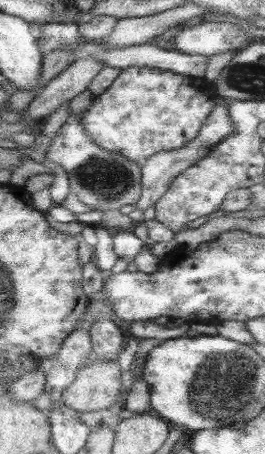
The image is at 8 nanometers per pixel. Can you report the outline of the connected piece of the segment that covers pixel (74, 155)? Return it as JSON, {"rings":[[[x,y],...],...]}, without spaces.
{"rings":[[[85,110],[66,118],[45,149],[44,159],[66,172],[69,191],[76,195],[80,203],[91,209],[114,210],[122,205],[132,205],[141,192],[139,165],[93,144],[80,127],[81,115],[84,115],[84,112]]]}

